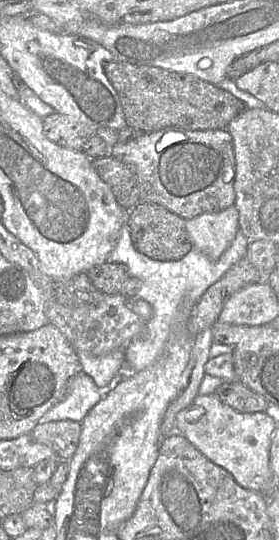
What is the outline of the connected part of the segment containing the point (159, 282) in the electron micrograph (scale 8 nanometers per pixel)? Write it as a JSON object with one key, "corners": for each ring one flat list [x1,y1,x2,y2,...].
{"corners":[[128,224,122,226,120,237,111,251,109,262,123,263,127,266,129,276,141,280,139,298,147,301,152,307,152,316,144,322,137,337,125,348,126,370,124,374,143,370,155,362,162,354,167,341,171,323,183,302,195,304,205,291,237,261,245,257,249,240,240,231,237,232,230,246,218,260,210,260,195,247,181,259,175,261,159,261,152,259,135,249]]}

